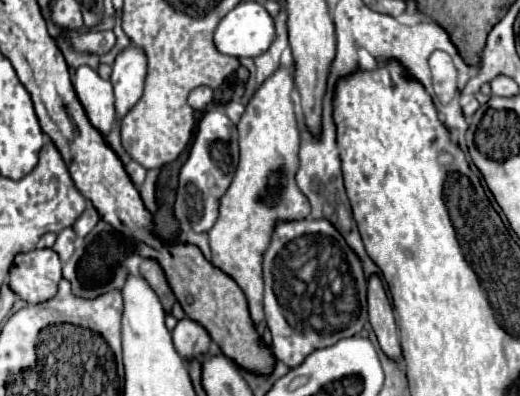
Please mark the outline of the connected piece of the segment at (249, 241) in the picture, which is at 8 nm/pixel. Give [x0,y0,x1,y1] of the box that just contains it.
[209,65,311,323]

